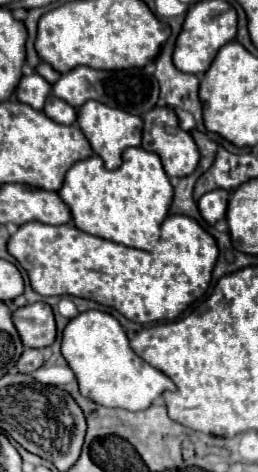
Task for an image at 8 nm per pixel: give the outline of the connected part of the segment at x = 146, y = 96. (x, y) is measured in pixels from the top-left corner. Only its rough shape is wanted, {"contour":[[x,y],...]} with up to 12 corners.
{"contour":[[76,67],[52,85],[72,107],[88,99],[144,115],[158,81],[140,69]]}

